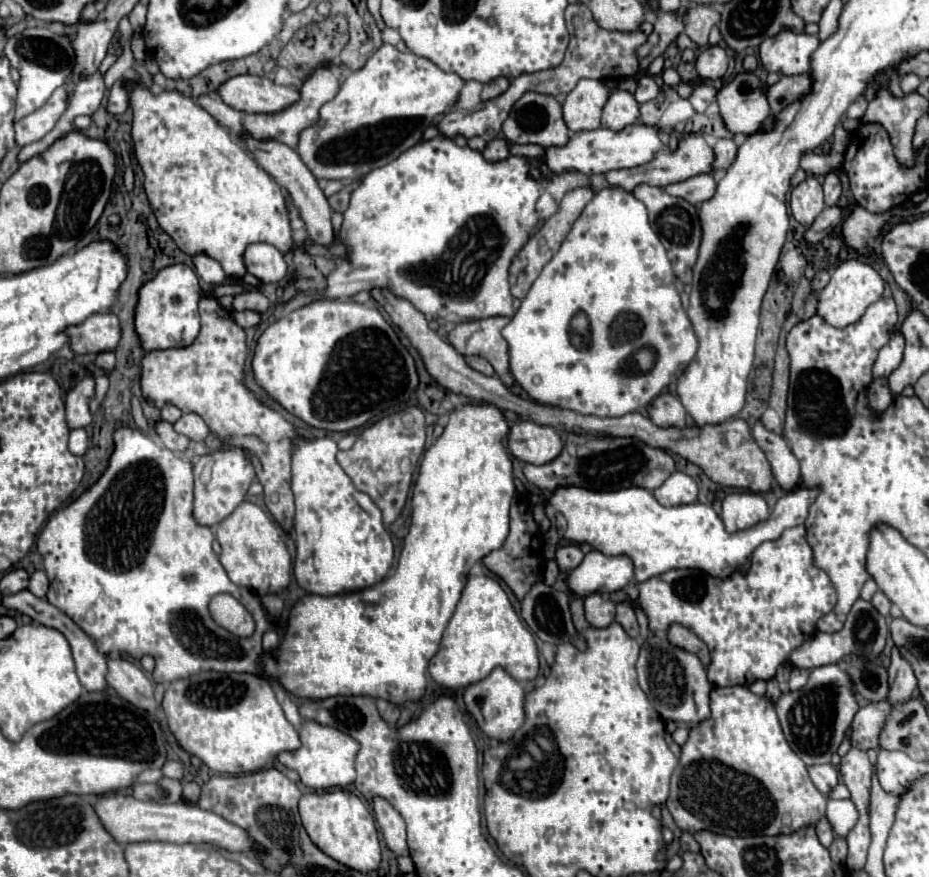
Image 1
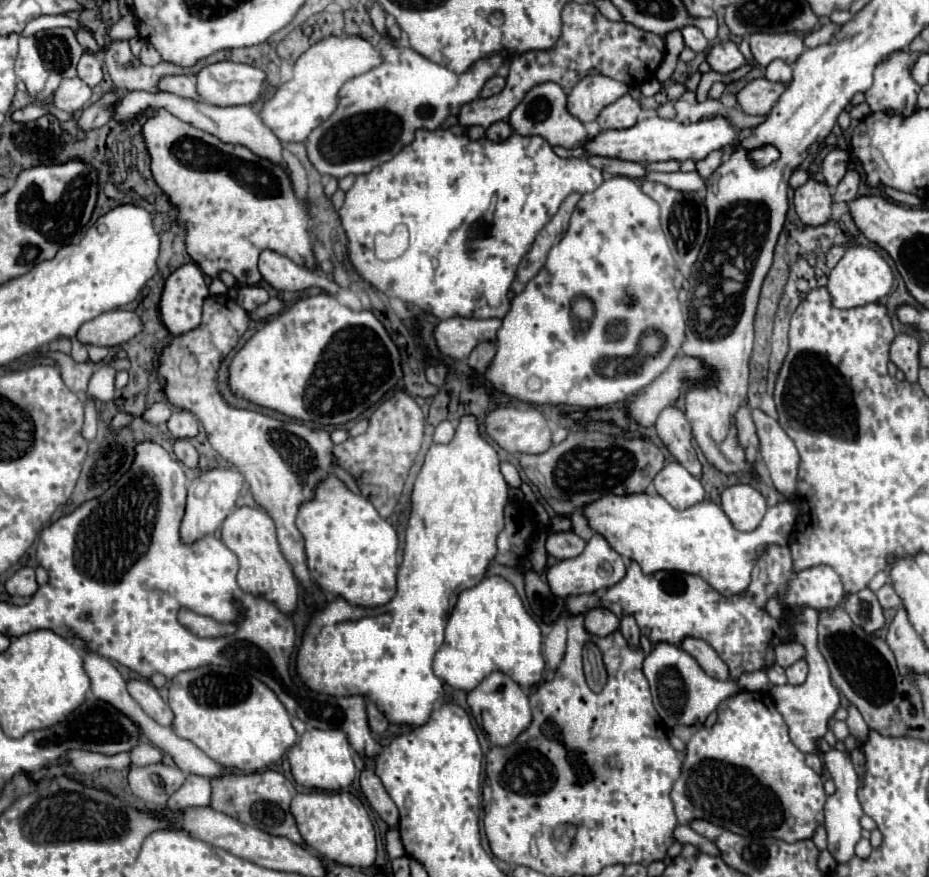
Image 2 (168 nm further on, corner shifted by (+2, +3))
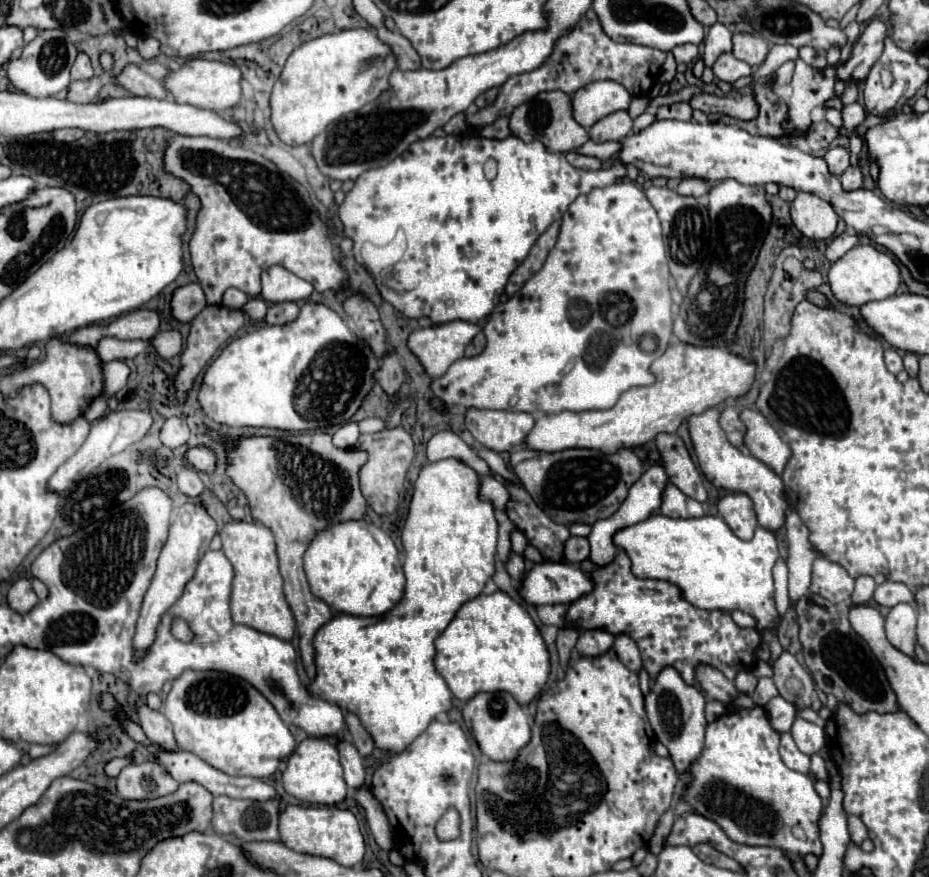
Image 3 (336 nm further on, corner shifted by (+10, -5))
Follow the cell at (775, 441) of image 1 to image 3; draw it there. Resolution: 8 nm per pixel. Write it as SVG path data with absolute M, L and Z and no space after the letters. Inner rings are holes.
M745 408L741 412L741 420L747 426L747 434L745 434L747 450L757 460L773 468L773 472L781 474L787 460L791 458L789 446L779 438L775 428L767 422L767 418L761 412L753 408Z

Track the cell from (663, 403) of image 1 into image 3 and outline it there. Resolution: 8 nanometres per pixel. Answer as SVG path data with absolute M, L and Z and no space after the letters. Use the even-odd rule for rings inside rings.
M661 432L655 436L655 446L661 456L665 472L669 472L669 482L675 484L681 492L697 502L707 500L707 492L703 486L701 472L695 468L683 440L677 434Z

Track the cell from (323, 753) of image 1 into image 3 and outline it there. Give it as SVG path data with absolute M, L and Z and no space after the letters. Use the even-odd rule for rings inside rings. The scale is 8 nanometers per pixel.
M307 738L303 740L293 754L287 758L287 768L283 770L283 788L287 794L295 796L305 804L333 806L341 802L347 794L347 786L343 780L343 768L339 762L337 748L323 738Z

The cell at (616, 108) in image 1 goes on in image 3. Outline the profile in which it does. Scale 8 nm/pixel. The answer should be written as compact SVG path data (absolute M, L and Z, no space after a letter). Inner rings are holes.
M627 110L613 112L599 122L595 122L589 128L589 136L595 142L607 142L607 140L623 140L633 130L633 120L627 114Z

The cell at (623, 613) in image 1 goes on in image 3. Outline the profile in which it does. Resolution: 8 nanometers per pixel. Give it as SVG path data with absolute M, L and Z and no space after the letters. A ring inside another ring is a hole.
M625 634L617 636L617 638L615 638L615 644L613 644L613 650L617 652L619 660L621 660L629 670L633 670L633 672L639 672L639 670L641 670L641 656L639 656L637 644L635 644L629 636L625 636Z

